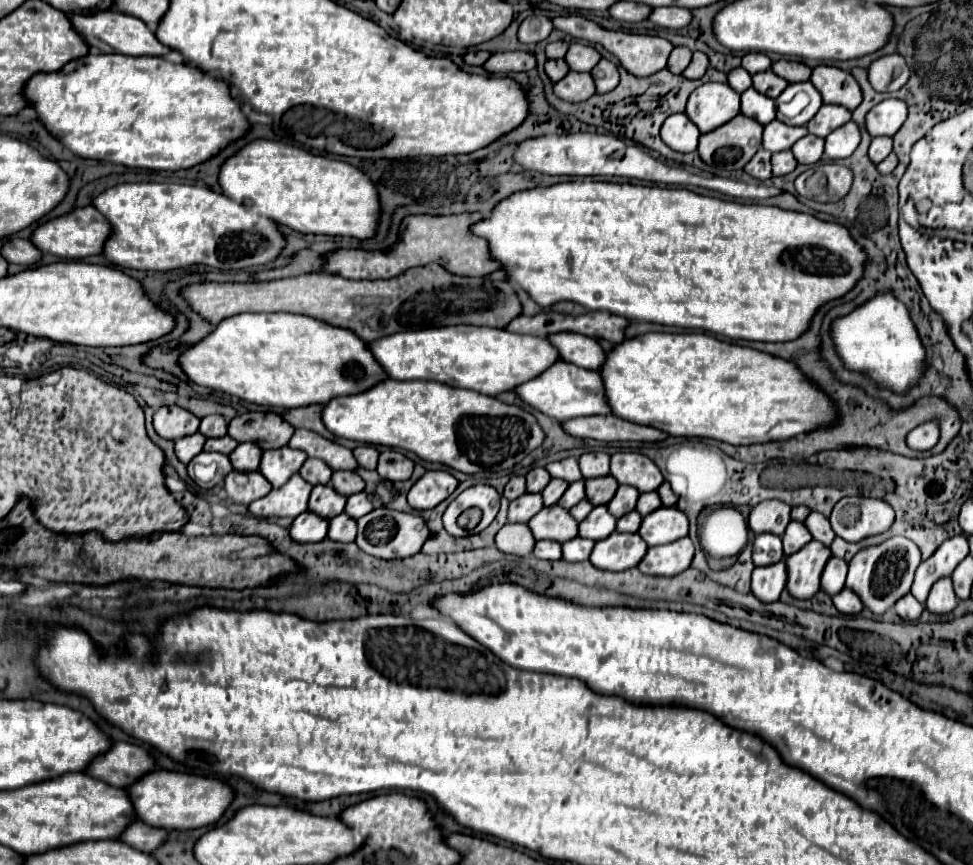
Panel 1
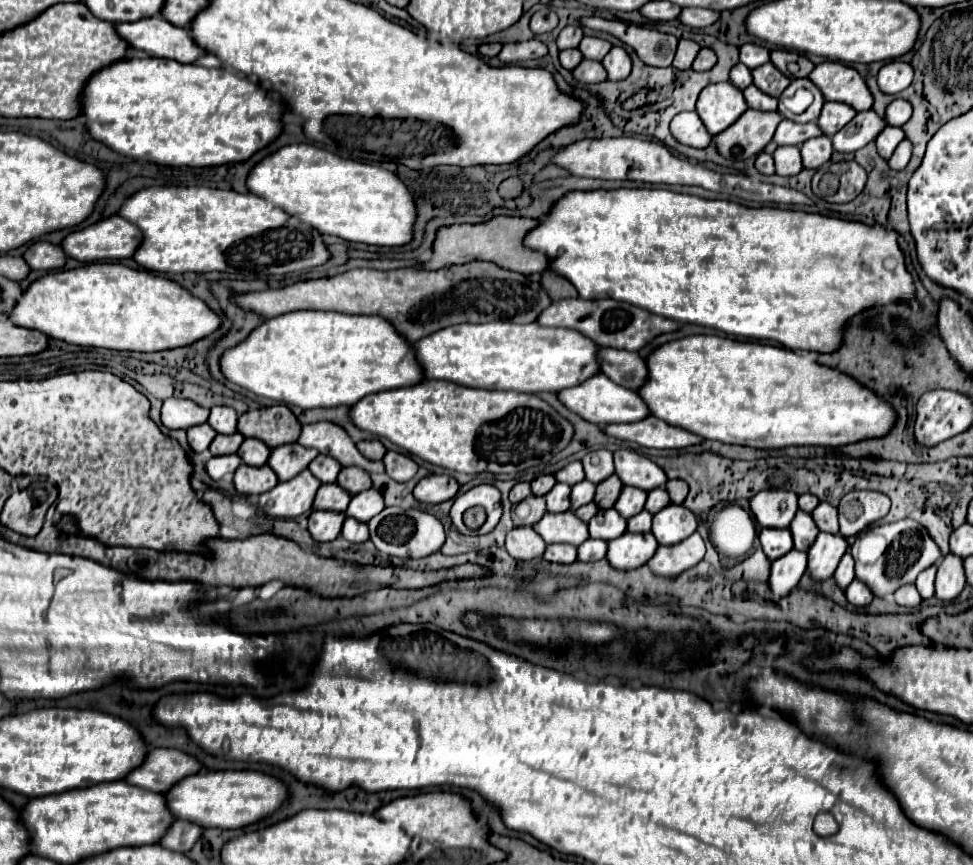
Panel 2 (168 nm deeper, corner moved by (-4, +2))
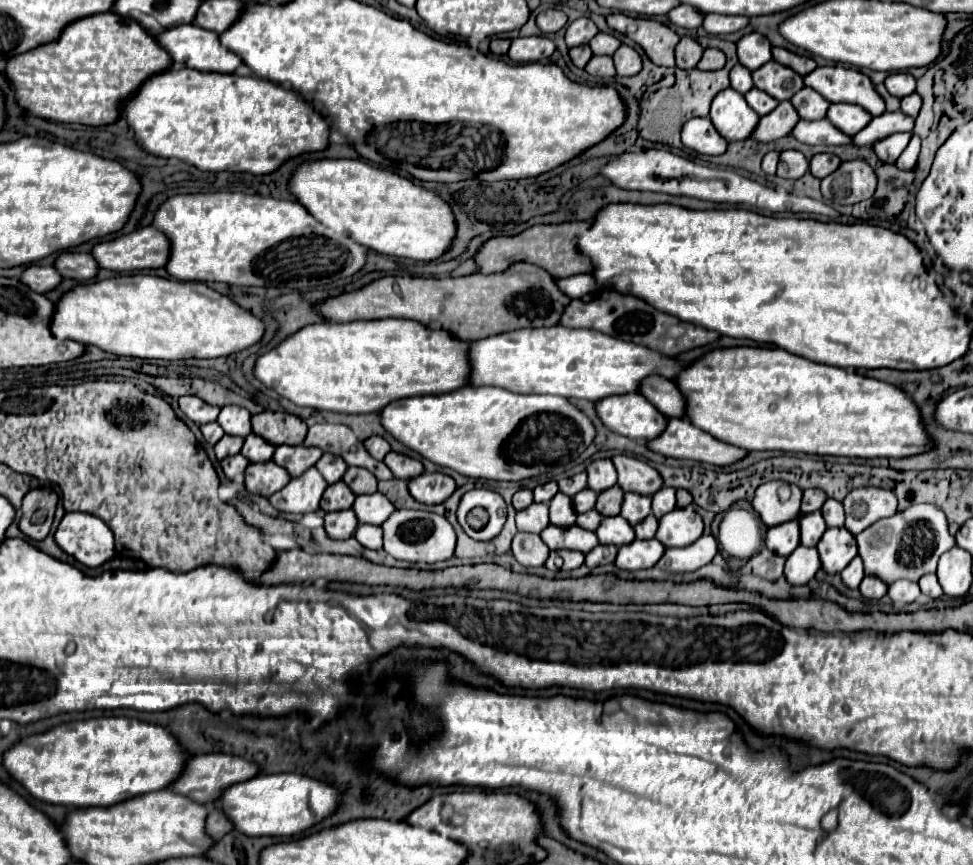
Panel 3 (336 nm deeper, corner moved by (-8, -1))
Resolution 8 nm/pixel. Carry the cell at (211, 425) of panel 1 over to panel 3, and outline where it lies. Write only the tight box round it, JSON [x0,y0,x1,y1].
[217,406,251,438]

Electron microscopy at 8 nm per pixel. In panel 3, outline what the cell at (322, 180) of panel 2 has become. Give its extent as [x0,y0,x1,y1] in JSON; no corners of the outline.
[289,160,457,262]

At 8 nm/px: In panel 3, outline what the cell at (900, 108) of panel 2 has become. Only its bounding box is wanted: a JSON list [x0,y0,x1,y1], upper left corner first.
[901,92,921,116]

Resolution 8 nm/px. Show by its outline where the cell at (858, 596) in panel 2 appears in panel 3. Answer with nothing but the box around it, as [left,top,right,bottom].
[859,576,887,600]

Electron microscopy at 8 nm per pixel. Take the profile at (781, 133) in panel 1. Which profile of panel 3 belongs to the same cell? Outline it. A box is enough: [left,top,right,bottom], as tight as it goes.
[791,118,853,146]

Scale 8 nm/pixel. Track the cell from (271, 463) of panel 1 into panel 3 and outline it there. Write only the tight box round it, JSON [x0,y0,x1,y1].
[273,446,323,476]

